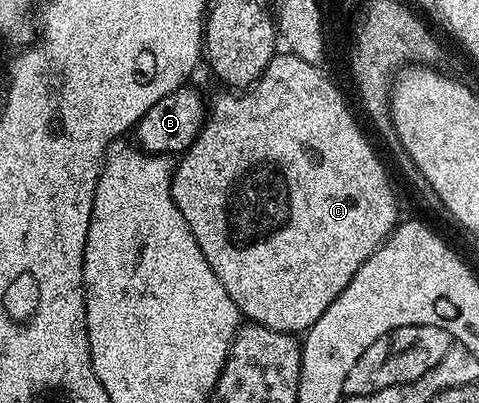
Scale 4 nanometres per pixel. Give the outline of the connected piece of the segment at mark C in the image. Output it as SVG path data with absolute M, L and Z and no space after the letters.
M277 53L267 65L266 71L248 90L234 93L225 89L221 91L222 95L211 99L207 107L205 124L201 126L191 146L180 152L178 159L181 160L175 163L171 171L173 200L179 213L183 213L183 221L187 221L191 233L195 233L195 241L199 241L199 249L203 249L207 265L211 265L215 277L223 281L223 289L227 289L227 293L235 301L238 312L246 320L262 323L264 327L276 331L304 333L311 325L315 325L315 321L323 317L327 305L331 305L331 301L335 301L335 297L339 297L339 293L347 289L351 277L355 277L363 261L367 261L371 253L380 249L381 244L399 222L397 199L393 196L393 187L385 176L385 167L381 164L380 157L373 152L373 147L365 140L360 125L353 120L340 89L323 72L321 67L307 65L307 61L299 57Z

